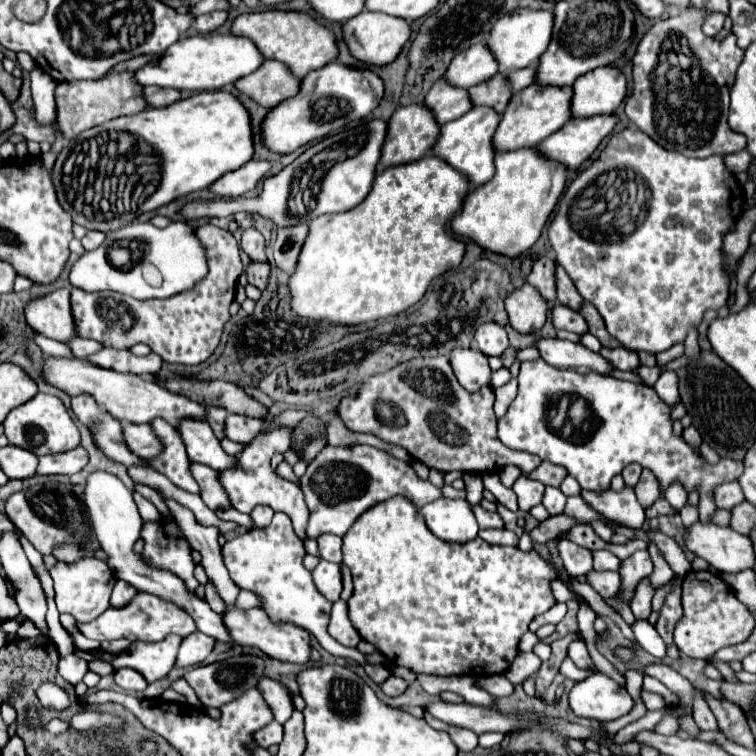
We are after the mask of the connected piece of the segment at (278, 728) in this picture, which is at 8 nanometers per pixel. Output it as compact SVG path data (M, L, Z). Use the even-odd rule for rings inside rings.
M275 720L255 732L255 740L261 748L269 748L271 744L281 744L281 738L283 738L283 726Z

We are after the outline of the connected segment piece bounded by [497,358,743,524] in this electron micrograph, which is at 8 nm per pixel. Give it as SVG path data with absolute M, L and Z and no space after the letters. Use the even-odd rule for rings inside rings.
M539 358L539 360L531 360L531 362L521 362L521 370L519 370L517 380L519 380L519 394L517 394L517 398L513 400L513 404L509 406L507 414L505 414L503 418L499 418L499 426L497 426L497 428L499 428L499 440L501 440L505 446L513 448L513 450L525 450L525 452L537 454L541 460L549 460L549 462L553 462L553 464L561 464L561 466L565 466L565 468L569 470L569 474L581 484L583 490L589 490L589 492L605 492L605 490L609 490L609 486L611 486L611 478L617 476L617 474L621 474L625 466L637 462L637 464L641 464L643 468L651 470L651 472L657 476L657 480L659 480L659 488L661 488L661 496L665 496L665 490L667 490L673 482L679 482L687 492L697 490L697 492L699 492L699 506L701 506L701 508L699 508L699 520L701 520L703 524L709 524L711 518L713 518L713 514L717 512L715 498L713 498L715 488L717 488L719 484L725 484L725 482L735 482L735 480L739 480L739 476L743 474L743 462L741 462L741 460L721 458L717 464L709 464L709 462L699 454L697 448L693 448L693 446L689 446L689 444L685 442L683 434L675 434L675 432L673 432L673 420L671 420L673 406L669 406L667 402L663 402L651 386L635 384L635 382L625 382L625 380L617 380L617 378L611 378L611 376L597 376L595 372L589 372L589 374L581 376L581 374L577 374L577 372L559 370L559 368L547 364L547 362L541 360L541 358Z

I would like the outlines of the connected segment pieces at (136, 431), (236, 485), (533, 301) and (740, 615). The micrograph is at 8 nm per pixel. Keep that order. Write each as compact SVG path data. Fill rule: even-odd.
M123 424L123 432L125 432L125 442L129 444L129 448L141 456L141 458L157 458L161 454L163 442L161 438L153 432L153 426L149 424Z
M283 426L283 428L277 428L269 434L257 434L249 446L237 456L239 464L235 470L229 470L229 472L219 472L219 478L221 478L221 484L227 488L229 492L229 498L233 502L233 506L239 510L239 512L251 512L255 506L264 505L271 506L275 512L285 512L291 516L293 520L293 526L295 526L295 532L299 538L305 538L305 524L307 524L307 518L309 518L309 510L305 506L305 500L303 500L303 492L297 484L293 482L287 482L283 478L279 478L271 466L269 466L269 460L275 452L287 452L289 446L291 446L291 436L293 436L293 428L289 426Z
M523 284L507 296L505 310L509 314L509 324L519 334L531 334L539 330L547 318L547 302L529 284Z
M691 570L683 578L683 618L675 628L675 646L689 658L707 660L725 646L739 644L751 634L751 612L737 598L733 588L715 572Z

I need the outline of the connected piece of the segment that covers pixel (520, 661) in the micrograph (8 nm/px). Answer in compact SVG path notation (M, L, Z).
M519 652L519 656L513 660L505 676L517 686L517 684L523 684L527 678L535 676L539 672L539 666L541 666L541 660L533 652L527 652L527 654Z

